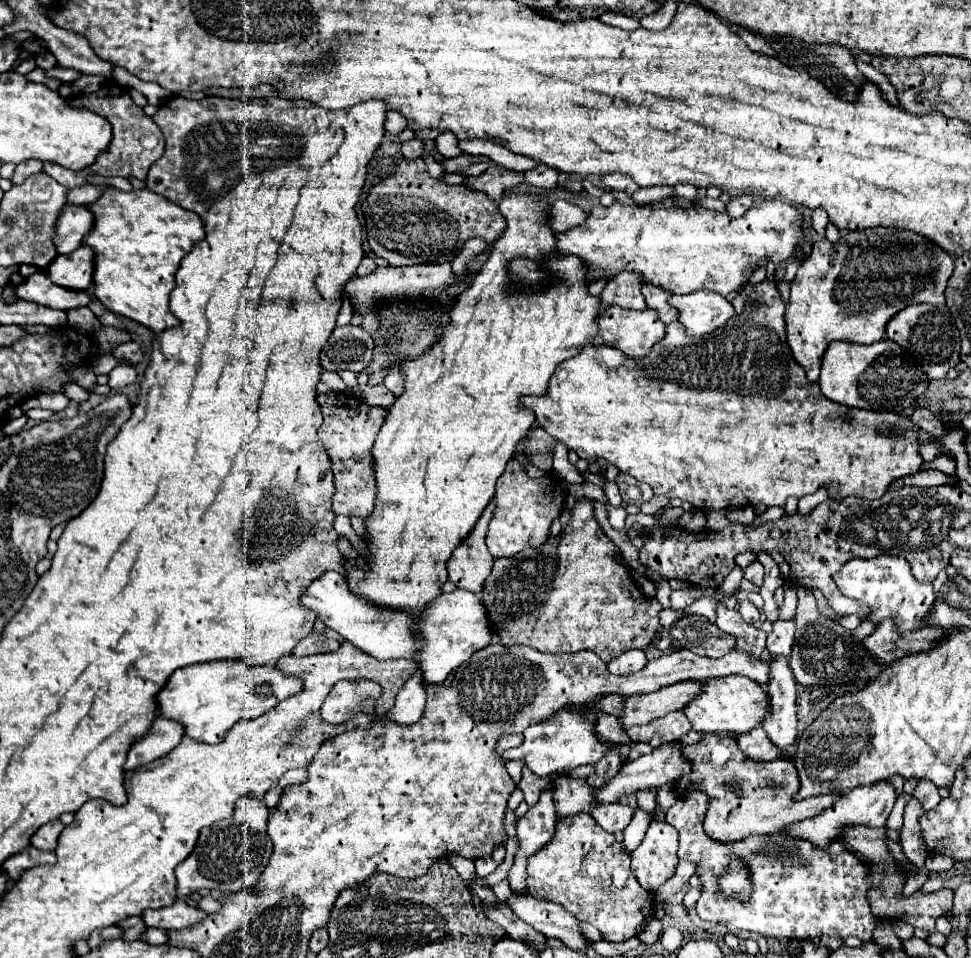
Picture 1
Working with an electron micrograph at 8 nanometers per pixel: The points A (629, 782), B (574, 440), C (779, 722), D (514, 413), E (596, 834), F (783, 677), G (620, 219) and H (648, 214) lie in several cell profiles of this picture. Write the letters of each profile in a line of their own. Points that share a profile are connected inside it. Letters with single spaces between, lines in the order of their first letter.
A
B
C F
D
E
G H

